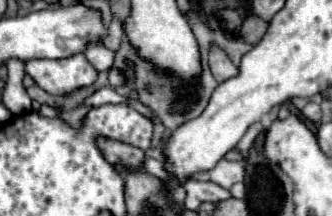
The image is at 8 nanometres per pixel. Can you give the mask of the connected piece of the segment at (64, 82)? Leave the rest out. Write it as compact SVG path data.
M75 53L67 59L33 59L25 65L25 71L41 89L63 97L93 85L99 75L83 53Z

